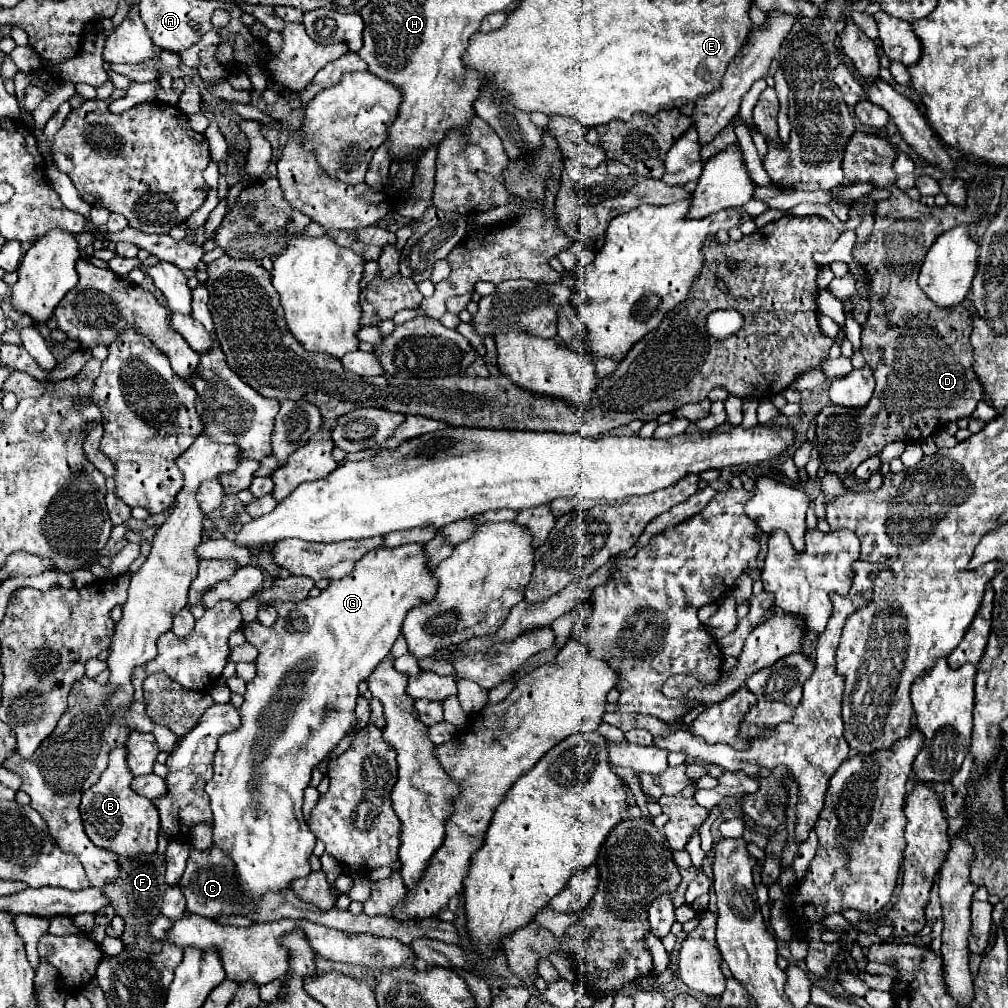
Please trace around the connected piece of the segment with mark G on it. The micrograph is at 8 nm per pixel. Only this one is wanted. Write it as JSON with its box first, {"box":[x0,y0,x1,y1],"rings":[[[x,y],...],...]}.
{"box":[206,544,438,904],"rings":[[[406,544],[406,546],[398,546],[398,548],[376,548],[370,550],[366,556],[362,556],[358,560],[358,564],[354,566],[354,570],[350,574],[346,574],[342,580],[332,580],[318,598],[306,598],[304,602],[276,602],[274,608],[278,612],[278,618],[274,622],[274,626],[266,628],[260,622],[248,622],[242,626],[242,632],[246,636],[246,642],[252,644],[254,648],[258,648],[258,674],[252,682],[246,684],[246,694],[244,694],[244,704],[240,706],[240,718],[242,724],[238,730],[224,734],[218,740],[218,752],[214,756],[214,776],[212,780],[206,784],[206,792],[212,800],[212,812],[214,812],[214,846],[222,848],[228,856],[232,856],[234,864],[236,864],[236,872],[238,872],[238,884],[242,886],[242,904],[256,904],[258,900],[262,900],[262,896],[268,890],[284,890],[290,886],[290,882],[298,876],[308,876],[310,874],[310,864],[308,864],[308,856],[314,850],[316,844],[316,836],[310,832],[310,828],[304,822],[302,816],[302,798],[304,798],[304,788],[310,782],[310,772],[316,768],[316,764],[330,752],[334,750],[334,746],[344,738],[344,734],[348,732],[348,728],[352,726],[352,722],[356,720],[354,716],[354,704],[358,698],[358,682],[365,681],[372,670],[390,654],[396,638],[400,636],[400,628],[402,622],[406,618],[406,614],[410,612],[410,608],[416,608],[420,604],[426,604],[430,600],[434,600],[434,592],[438,592],[438,580],[434,580],[434,574],[428,568],[428,556],[424,552],[422,544]]]}

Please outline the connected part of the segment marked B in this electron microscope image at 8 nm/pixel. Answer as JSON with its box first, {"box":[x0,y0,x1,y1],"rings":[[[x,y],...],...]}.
{"box":[82,748,160,858],"rings":[[[114,748],[110,752],[108,768],[102,772],[98,784],[94,784],[90,790],[82,794],[82,822],[86,836],[98,846],[106,848],[118,856],[136,858],[140,854],[152,854],[158,846],[158,830],[160,830],[160,818],[154,804],[138,796],[132,788],[132,774],[126,764],[126,748]]]}

